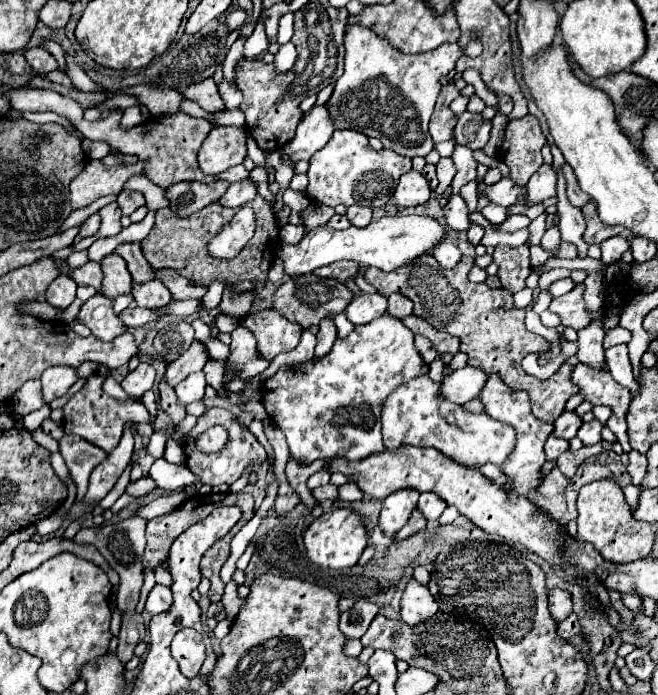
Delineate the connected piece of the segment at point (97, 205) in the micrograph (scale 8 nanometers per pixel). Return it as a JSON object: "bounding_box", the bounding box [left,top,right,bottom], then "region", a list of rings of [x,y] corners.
{"bounding_box":[59,193,119,233],"region":[[[119,193],[101,197],[87,207],[72,211],[65,222],[63,222],[59,227],[59,233],[64,232],[69,228],[81,225],[88,217],[98,213],[102,207],[116,201],[118,194]]]}

